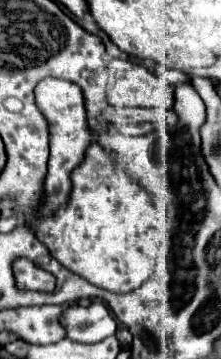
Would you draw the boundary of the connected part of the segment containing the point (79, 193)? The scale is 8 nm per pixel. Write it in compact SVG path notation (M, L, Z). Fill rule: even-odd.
M97 144L89 146L85 162L71 173L71 182L73 192L67 206L51 218L39 218L33 222L39 240L49 248L53 258L57 258L65 268L73 270L87 282L109 292L135 290L153 274L157 246L161 244L161 238L165 234L165 214L161 214L153 206L149 192L133 182Z

